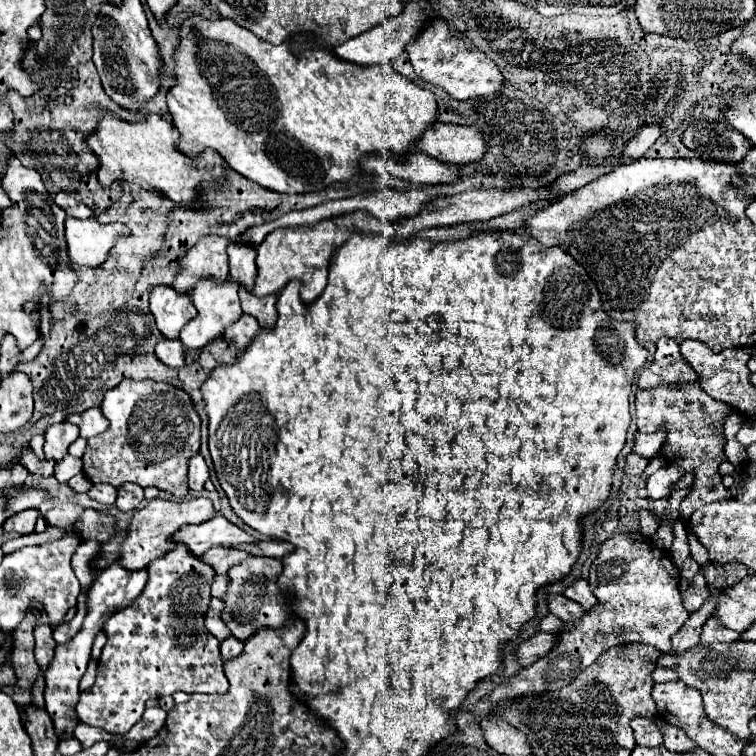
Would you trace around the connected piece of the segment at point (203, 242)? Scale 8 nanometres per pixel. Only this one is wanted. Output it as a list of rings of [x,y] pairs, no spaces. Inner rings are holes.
[[[202,236],[200,242],[192,246],[180,260],[180,268],[174,276],[172,286],[176,290],[192,292],[194,282],[200,276],[214,276],[216,280],[224,280],[228,274],[226,244],[228,238],[224,236]]]

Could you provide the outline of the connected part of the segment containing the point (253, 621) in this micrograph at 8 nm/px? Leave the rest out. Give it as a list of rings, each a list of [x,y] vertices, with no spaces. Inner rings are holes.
[[[256,556],[256,558],[244,560],[242,564],[230,568],[232,584],[222,598],[226,604],[226,608],[222,610],[222,618],[230,626],[232,636],[246,640],[246,636],[250,638],[258,628],[264,628],[264,626],[280,628],[282,624],[286,624],[290,620],[294,592],[290,590],[284,594],[284,590],[276,584],[280,574],[282,574],[282,560],[278,560],[278,558]]]

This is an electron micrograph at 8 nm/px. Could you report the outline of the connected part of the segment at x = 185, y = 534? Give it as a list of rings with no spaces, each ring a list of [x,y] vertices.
[[[218,514],[216,518],[212,518],[208,522],[202,522],[196,526],[194,524],[182,526],[182,530],[178,530],[178,534],[174,534],[174,540],[184,542],[192,554],[202,556],[206,550],[210,550],[218,544],[234,546],[234,544],[242,544],[242,542],[252,542],[252,536]]]

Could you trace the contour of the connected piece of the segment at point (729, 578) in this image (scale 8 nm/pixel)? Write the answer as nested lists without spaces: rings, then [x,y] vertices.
[[[708,562],[704,566],[706,570],[706,582],[710,586],[714,586],[716,590],[722,590],[722,588],[728,588],[736,582],[740,582],[742,578],[750,576],[752,570],[742,566],[742,564],[726,564],[726,566],[714,566],[712,562]]]

